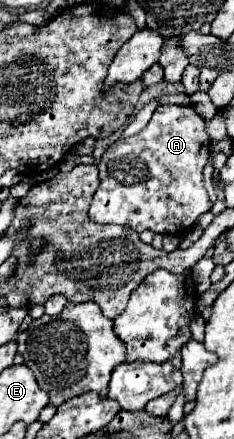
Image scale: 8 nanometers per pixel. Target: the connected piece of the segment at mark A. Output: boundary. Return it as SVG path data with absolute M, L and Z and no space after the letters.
M169 104L169 106L159 106L155 112L153 112L153 118L149 120L149 126L145 126L139 134L131 136L131 138L125 138L125 140L119 140L115 142L113 146L109 146L105 150L105 154L101 156L99 160L99 188L91 200L91 206L89 206L89 220L97 222L97 224L119 224L119 226L129 226L133 228L135 232L145 232L145 230L151 230L151 232L159 232L159 234L175 234L179 236L181 232L189 230L197 218L205 212L211 210L211 200L207 196L207 190L205 190L205 184L203 184L203 168L209 160L209 148L211 148L211 140L205 132L205 120L191 108L191 106L175 106L175 104Z

